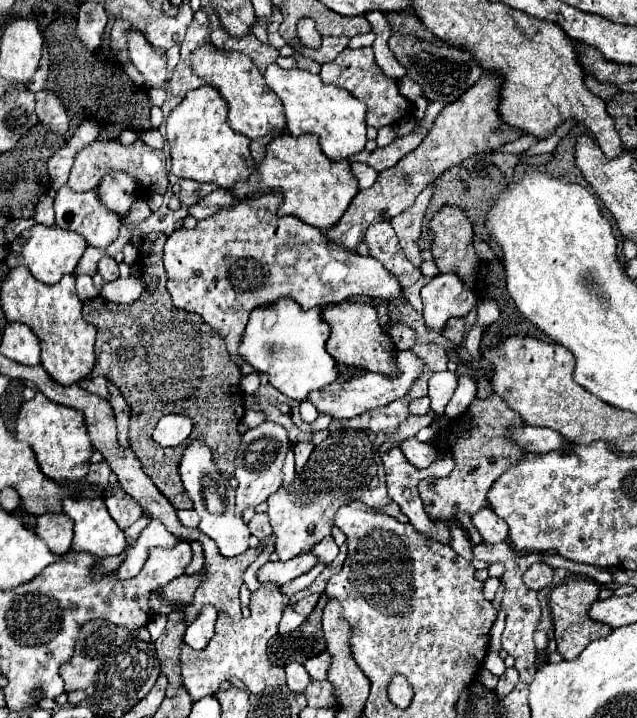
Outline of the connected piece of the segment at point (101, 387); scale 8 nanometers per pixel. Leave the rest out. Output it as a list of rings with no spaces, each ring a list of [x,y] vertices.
[[[88,378],[88,380],[82,380],[82,382],[80,382],[80,388],[84,388],[86,392],[92,392],[92,394],[104,398],[104,400],[108,400],[110,394],[108,394],[106,384],[108,384],[106,378]]]

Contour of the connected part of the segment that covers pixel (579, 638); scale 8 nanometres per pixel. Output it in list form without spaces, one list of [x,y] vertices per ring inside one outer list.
[[[570,576],[566,582],[556,586],[552,590],[552,616],[554,616],[554,632],[556,632],[556,644],[558,652],[564,656],[564,660],[576,660],[580,652],[594,640],[604,638],[612,632],[610,626],[600,624],[588,616],[588,610],[592,604],[598,600],[600,584],[590,582],[590,578],[584,576]]]

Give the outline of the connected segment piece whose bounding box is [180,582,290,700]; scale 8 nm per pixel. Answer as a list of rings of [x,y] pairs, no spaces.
[[[261,583],[259,589],[251,594],[250,615],[236,624],[230,624],[226,618],[218,618],[216,634],[204,650],[194,650],[188,644],[180,646],[180,664],[182,664],[182,682],[192,700],[216,694],[220,682],[228,678],[238,678],[252,694],[260,694],[268,686],[284,686],[286,674],[284,668],[270,664],[266,656],[268,640],[278,634],[278,622],[282,612],[290,604],[290,598],[280,592],[278,584]]]

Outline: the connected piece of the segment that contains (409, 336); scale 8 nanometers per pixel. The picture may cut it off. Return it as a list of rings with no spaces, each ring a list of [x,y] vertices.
[[[396,324],[396,326],[388,328],[388,334],[392,336],[396,350],[410,350],[414,344],[414,330],[408,326]]]

